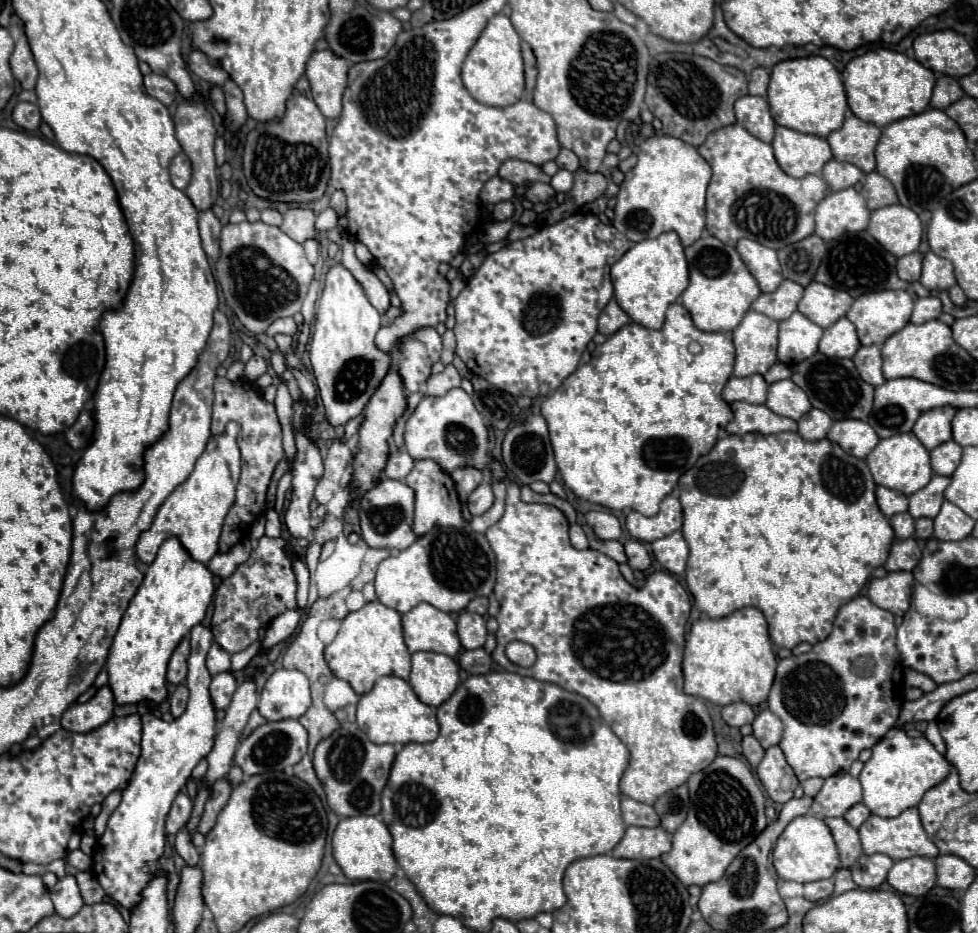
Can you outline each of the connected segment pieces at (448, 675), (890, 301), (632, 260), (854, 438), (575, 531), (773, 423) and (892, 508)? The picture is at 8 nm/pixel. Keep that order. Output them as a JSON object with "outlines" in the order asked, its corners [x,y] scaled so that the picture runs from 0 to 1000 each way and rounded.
{"outlines":[[[[430,698],[422,700],[420,711],[418,734],[435,756],[445,760],[467,738],[469,715],[461,704]]],[[[893,312],[876,318],[866,333],[866,342],[876,350],[880,370],[903,370],[907,361],[917,357],[929,346],[934,318],[927,312]]],[[[690,248],[649,260],[627,286],[625,299],[629,305],[629,320],[633,329],[653,348],[662,353],[676,353],[680,346],[680,333],[694,320],[704,303],[704,286],[698,271],[698,263]]],[[[878,449],[854,451],[846,471],[856,475],[862,483],[878,492],[884,492],[889,483],[899,475],[899,468],[893,462],[893,458],[889,458],[889,453],[878,451]]],[[[586,561],[584,567],[582,567],[582,573],[584,573],[584,582],[586,582],[586,586],[590,586],[590,588],[602,588],[602,582],[600,582],[600,576],[598,576],[594,563]]],[[[754,430],[747,434],[752,449],[741,458],[745,464],[764,466],[764,464],[778,464],[778,466],[792,466],[801,462],[815,462],[815,453],[807,447],[799,447],[784,438],[782,434],[768,434],[762,430]]],[[[897,522],[897,541],[903,548],[903,552],[909,556],[915,550],[923,550],[929,543],[929,535],[925,531],[921,531],[919,526],[907,524],[907,522]]]]}

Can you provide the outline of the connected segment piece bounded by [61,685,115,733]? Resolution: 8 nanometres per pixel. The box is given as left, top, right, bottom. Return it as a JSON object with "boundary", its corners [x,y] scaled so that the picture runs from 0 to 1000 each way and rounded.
{"boundary":[[[109,734],[101,736],[99,743],[89,753],[75,753],[62,768],[62,777],[69,783],[87,786],[95,779],[103,779],[103,775],[109,775],[116,768],[118,762],[118,749]]]}

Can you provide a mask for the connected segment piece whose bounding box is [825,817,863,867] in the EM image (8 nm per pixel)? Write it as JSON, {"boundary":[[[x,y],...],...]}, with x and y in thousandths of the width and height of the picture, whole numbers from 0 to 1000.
{"boundary":[[[848,876],[844,878],[844,882],[852,893],[852,899],[854,899],[858,919],[860,919],[860,927],[870,929],[882,914],[876,889],[872,889],[862,876]]]}

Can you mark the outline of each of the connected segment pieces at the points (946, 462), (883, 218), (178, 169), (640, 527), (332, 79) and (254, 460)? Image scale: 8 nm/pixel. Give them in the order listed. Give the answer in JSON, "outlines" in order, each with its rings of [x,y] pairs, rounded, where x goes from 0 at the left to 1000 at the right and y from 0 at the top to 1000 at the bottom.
{"outlines":[[[[968,473],[962,475],[960,479],[956,479],[952,483],[952,501],[958,509],[968,509],[972,511],[974,505],[979,503],[981,494],[983,494],[983,479],[976,473]]],[[[919,218],[893,226],[887,248],[915,275],[934,271],[944,250],[938,228]]],[[[183,164],[183,166],[175,173],[173,183],[175,183],[175,196],[177,196],[181,203],[189,205],[189,200],[193,198],[193,192],[195,192],[195,173],[191,170],[191,166],[189,166],[189,164]]],[[[682,531],[676,539],[676,546],[670,554],[660,554],[651,548],[645,548],[641,552],[641,569],[645,576],[657,582],[668,582],[670,578],[676,578],[680,573],[686,573],[688,569],[696,567],[698,563],[698,546],[690,531]]],[[[338,53],[322,55],[314,68],[314,85],[318,89],[318,102],[336,128],[345,128],[349,121],[349,102],[355,91],[357,68]]],[[[222,404],[216,464],[226,466],[234,451],[242,451],[246,456],[244,468],[242,468],[242,477],[246,481],[246,513],[242,518],[242,535],[228,561],[224,593],[232,593],[238,584],[242,584],[253,573],[253,569],[257,567],[265,550],[271,548],[271,528],[273,528],[273,520],[277,516],[279,503],[287,492],[291,492],[291,483],[287,477],[287,456],[283,451],[279,432],[273,432],[257,413],[248,408],[238,411],[230,404]]]]}

